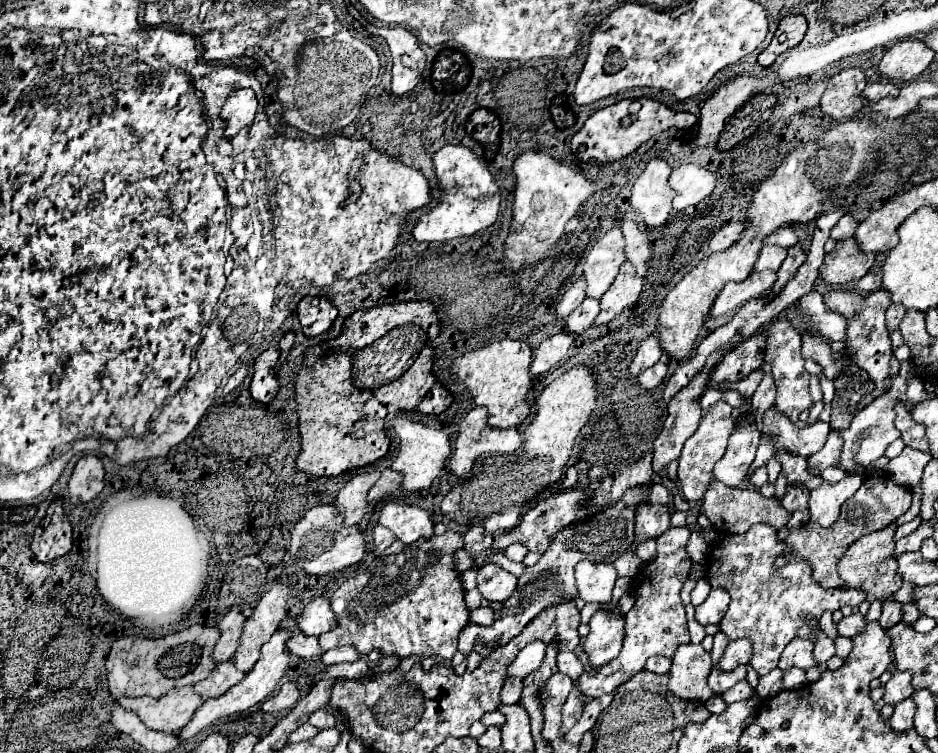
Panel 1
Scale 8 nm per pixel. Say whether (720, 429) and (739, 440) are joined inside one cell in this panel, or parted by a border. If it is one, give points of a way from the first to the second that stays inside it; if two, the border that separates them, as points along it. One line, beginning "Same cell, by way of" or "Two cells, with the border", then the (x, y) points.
Two cells, with the border (713, 476), (714, 467), (722, 459), (724, 453), (726, 453), (730, 435), (732, 435), (733, 430), (736, 428), (737, 422)

